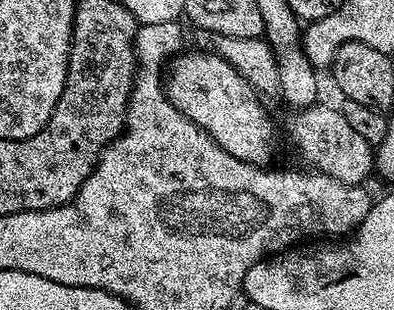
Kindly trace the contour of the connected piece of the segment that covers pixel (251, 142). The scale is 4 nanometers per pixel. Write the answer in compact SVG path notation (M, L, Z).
M215 51L188 52L181 52L171 62L172 70L169 73L167 70L166 92L170 104L182 111L182 115L190 118L199 129L205 129L227 153L234 155L234 159L267 166L272 157L276 129L263 103L256 98L253 82Z

